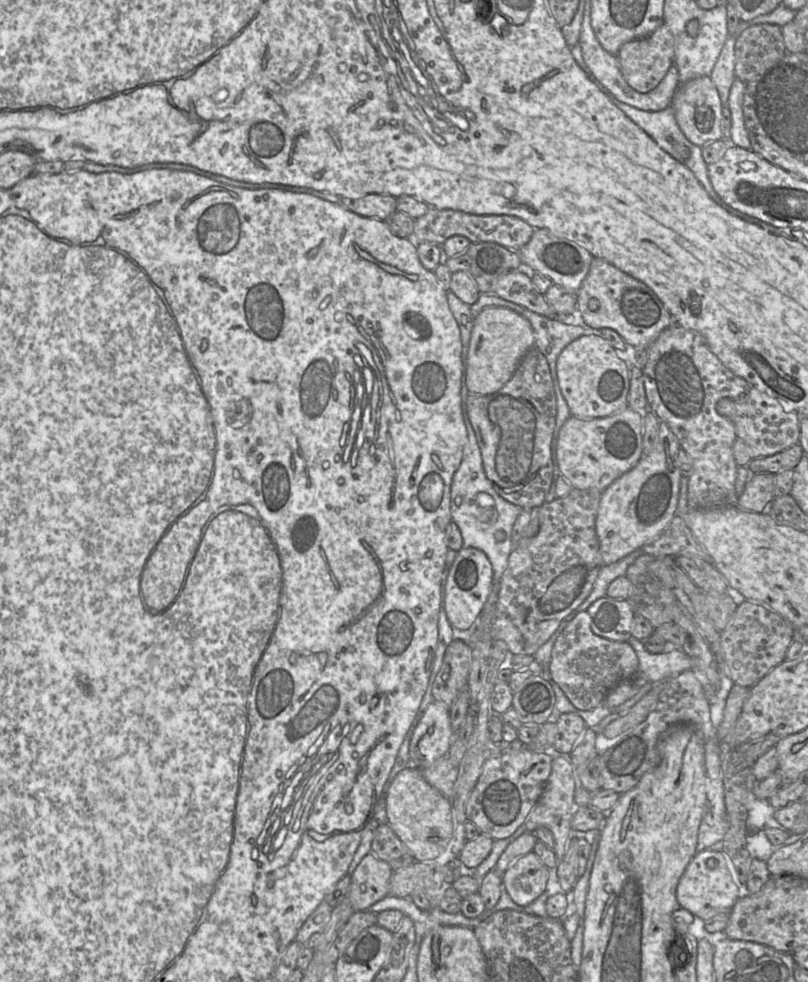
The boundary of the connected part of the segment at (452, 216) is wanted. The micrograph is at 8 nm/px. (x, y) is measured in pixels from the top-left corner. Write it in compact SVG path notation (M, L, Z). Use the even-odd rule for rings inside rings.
M430 208L423 216L414 220L411 239L417 244L430 243L442 246L451 236L465 236L472 243L494 242L504 247L519 251L531 239L535 228L527 222L510 215L476 215L452 209Z

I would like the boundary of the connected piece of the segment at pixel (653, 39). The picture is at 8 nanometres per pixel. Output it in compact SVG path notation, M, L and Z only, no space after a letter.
M662 24L650 35L625 43L617 54L620 70L625 81L639 93L653 90L674 65L675 42L669 28Z

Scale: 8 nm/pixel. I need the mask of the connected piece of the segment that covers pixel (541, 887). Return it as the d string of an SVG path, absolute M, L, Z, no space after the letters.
M529 852L502 874L504 888L510 898L520 906L527 906L546 891L550 869L539 857Z

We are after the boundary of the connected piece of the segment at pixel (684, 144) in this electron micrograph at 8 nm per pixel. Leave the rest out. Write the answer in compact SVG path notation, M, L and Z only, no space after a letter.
M612 99L613 103L624 112L637 126L639 126L663 151L669 154L673 159L687 167L699 181L709 197L718 205L723 207L723 203L714 192L707 173L707 164L702 157L702 149L691 143L679 128L674 114L674 109L668 107L659 112L648 112L636 107L630 106L617 99Z

